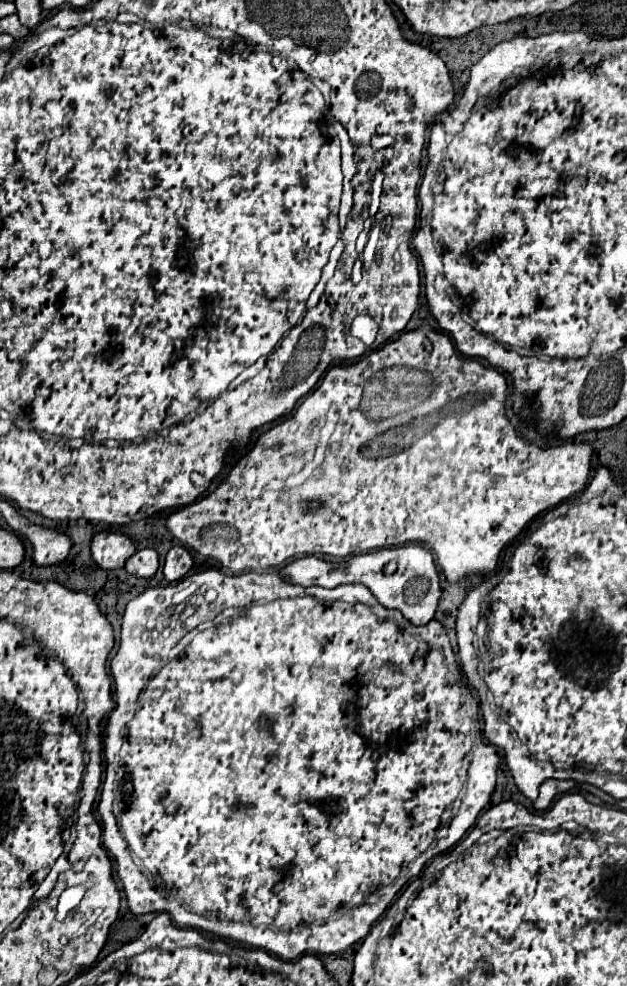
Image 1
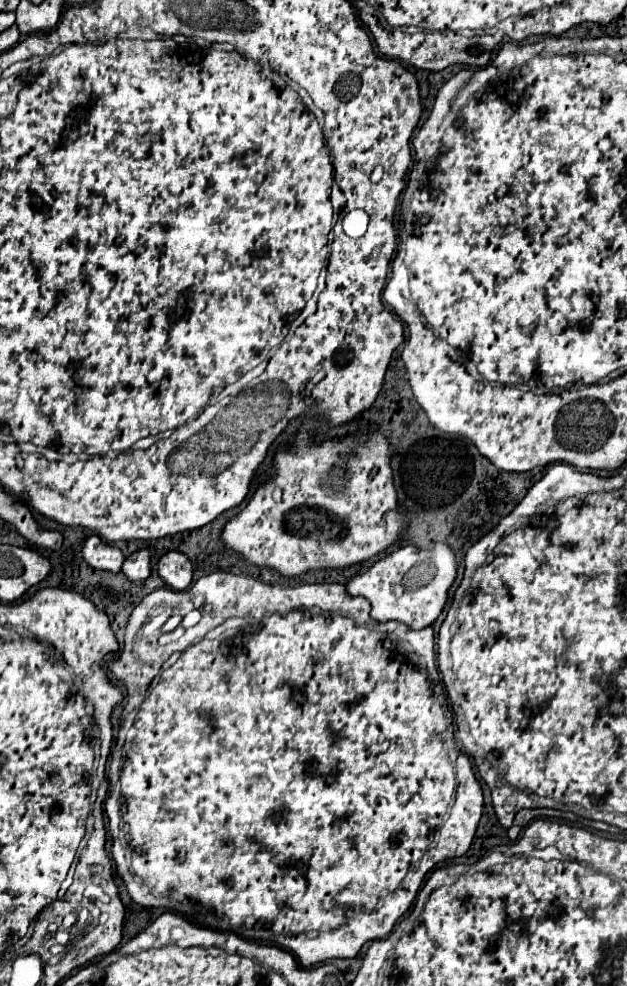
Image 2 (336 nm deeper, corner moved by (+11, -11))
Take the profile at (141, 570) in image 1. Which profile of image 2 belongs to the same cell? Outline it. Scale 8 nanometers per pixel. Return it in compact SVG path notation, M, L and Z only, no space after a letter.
M138 550L130 554L122 566L122 572L132 580L146 580L150 576L150 552L148 550Z

